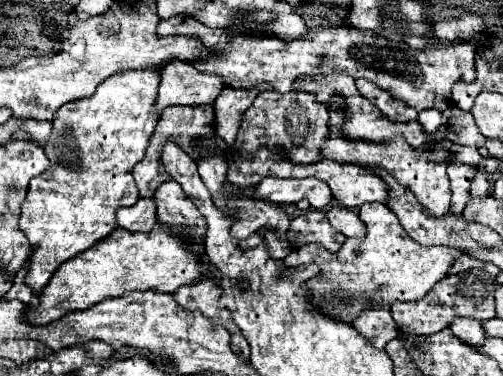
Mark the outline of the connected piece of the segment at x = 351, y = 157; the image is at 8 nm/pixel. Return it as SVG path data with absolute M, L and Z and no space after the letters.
M341 136L329 138L327 144L323 146L323 158L333 158L335 162L349 162L349 164L373 164L381 166L387 170L403 188L411 190L423 210L433 216L441 218L449 214L449 204L451 204L451 188L449 188L449 178L445 172L445 162L435 162L431 160L431 152L423 148L413 148L409 146L403 138L393 138L381 144L369 144L369 142L349 142Z

